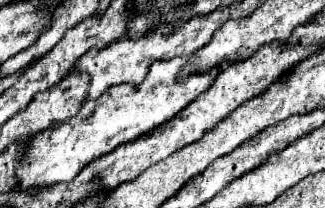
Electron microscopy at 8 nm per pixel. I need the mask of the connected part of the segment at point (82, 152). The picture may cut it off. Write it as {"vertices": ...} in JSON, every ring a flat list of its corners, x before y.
{"vertices":[[177,58,171,62,159,60,151,66,139,88,133,84,119,84,109,88,97,100,85,102,77,116,35,134,25,150,23,160,17,166,17,176,21,180,19,188,31,190,35,186,51,186,73,180,91,160,97,160,99,156,115,150,115,146,127,140,135,140,135,136,143,136,143,132,151,132,151,128,171,120,171,116,181,112,191,100,205,92,219,72,211,70,201,74,191,70,187,78,179,80,187,64,189,58]]}

